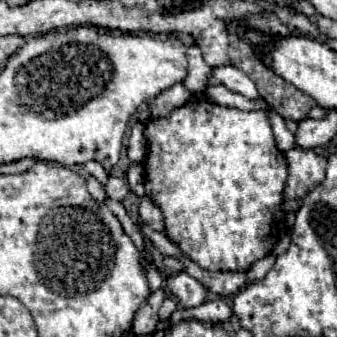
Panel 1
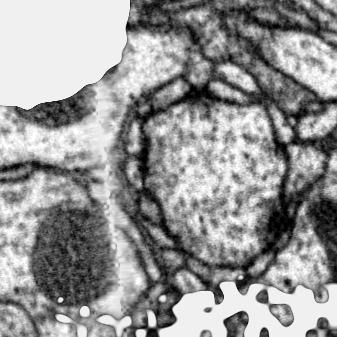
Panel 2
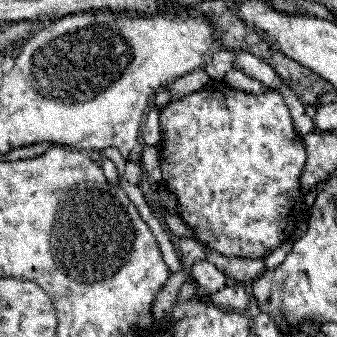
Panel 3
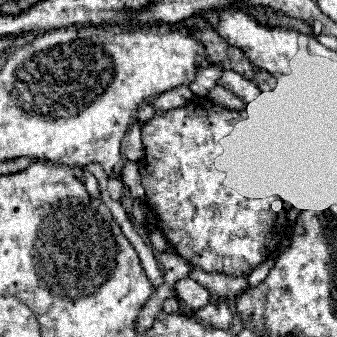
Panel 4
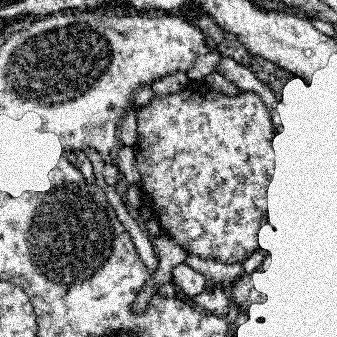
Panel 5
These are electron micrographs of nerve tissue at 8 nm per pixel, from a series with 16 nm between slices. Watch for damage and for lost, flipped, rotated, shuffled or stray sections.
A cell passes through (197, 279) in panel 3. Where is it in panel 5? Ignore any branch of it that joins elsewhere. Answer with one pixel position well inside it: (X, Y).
(192, 284)

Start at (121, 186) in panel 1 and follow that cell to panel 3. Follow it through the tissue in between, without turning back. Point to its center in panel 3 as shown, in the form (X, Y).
(133, 173)

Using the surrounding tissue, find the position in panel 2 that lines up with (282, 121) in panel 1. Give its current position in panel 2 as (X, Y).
(282, 115)

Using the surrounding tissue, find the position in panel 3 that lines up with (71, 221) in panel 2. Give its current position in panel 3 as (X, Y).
(87, 199)

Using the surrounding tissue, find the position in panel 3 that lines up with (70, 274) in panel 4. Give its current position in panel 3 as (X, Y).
(87, 258)

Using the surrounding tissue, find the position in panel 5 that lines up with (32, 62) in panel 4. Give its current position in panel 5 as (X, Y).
(28, 47)

